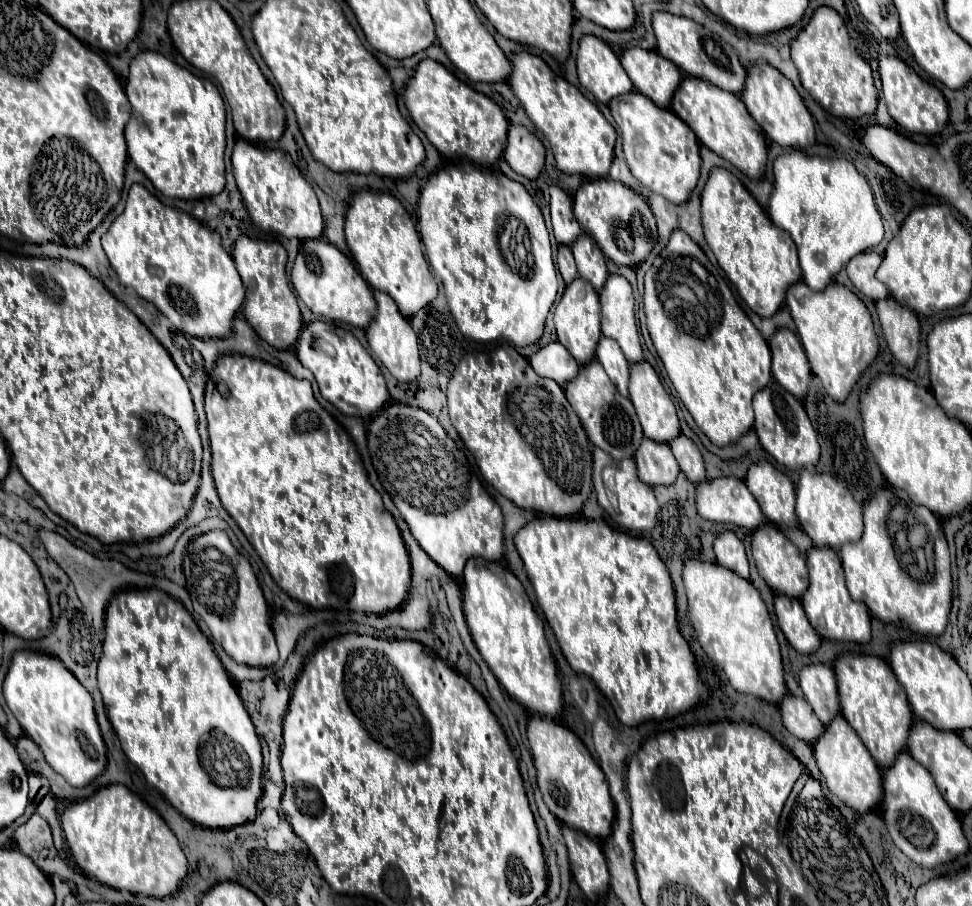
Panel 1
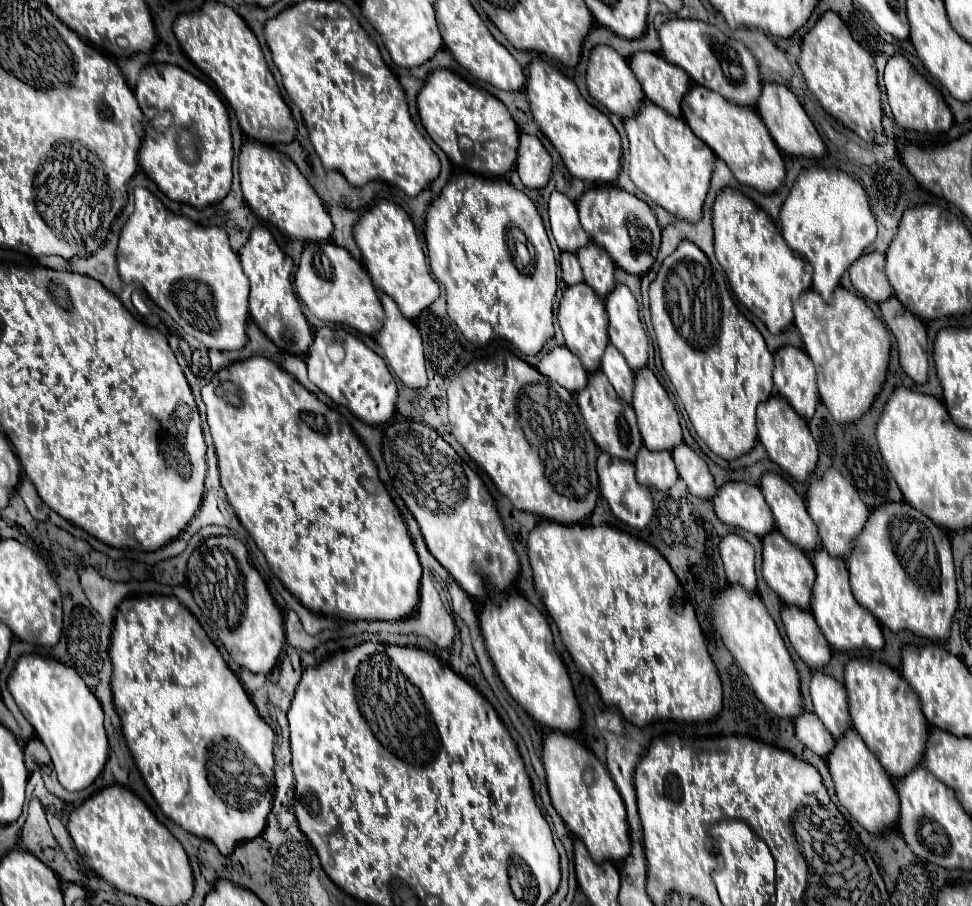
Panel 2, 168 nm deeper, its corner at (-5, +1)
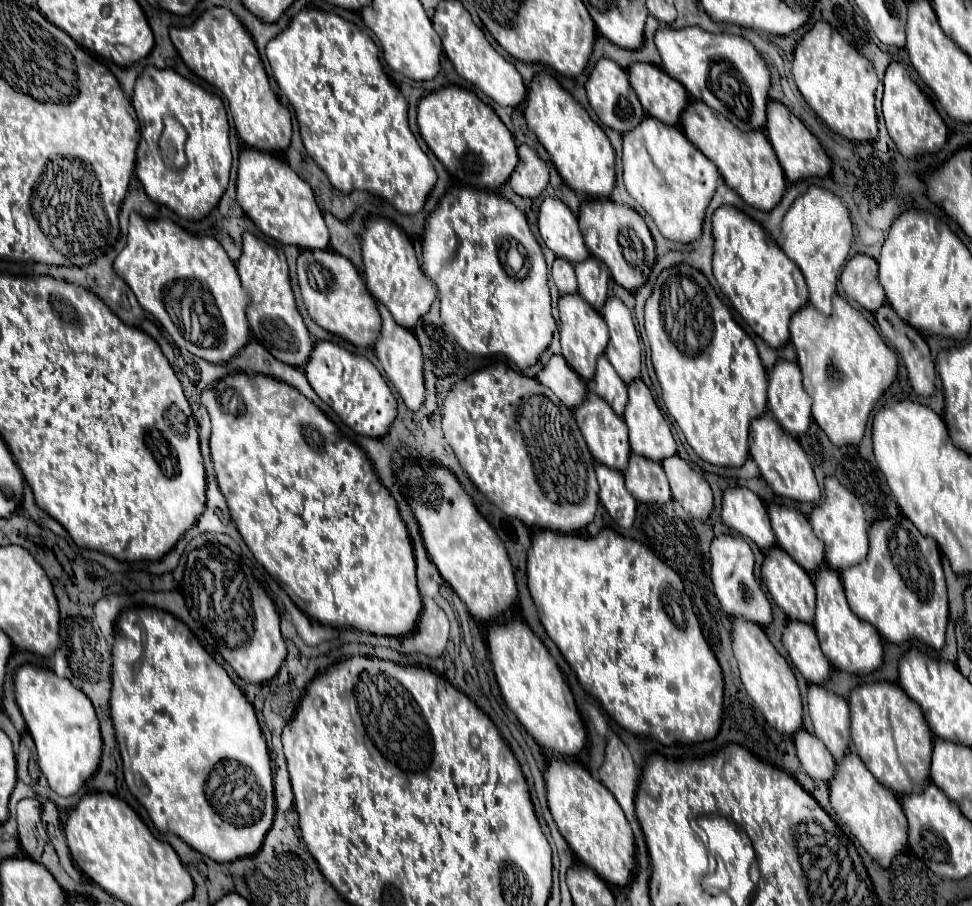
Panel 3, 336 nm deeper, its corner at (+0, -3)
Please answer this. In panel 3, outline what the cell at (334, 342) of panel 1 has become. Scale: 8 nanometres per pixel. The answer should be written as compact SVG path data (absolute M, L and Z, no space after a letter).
M317 341L305 367L313 391L349 425L355 433L367 437L383 437L397 415L397 401L377 371L363 355L355 355L333 341Z

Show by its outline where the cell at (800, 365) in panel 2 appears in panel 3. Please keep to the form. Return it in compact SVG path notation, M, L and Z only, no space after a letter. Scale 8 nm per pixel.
M777 359L769 373L767 403L777 423L793 437L801 437L811 425L811 397L807 395L797 363Z

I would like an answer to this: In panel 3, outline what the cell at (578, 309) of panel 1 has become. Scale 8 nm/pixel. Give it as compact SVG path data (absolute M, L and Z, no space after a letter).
M579 293L563 295L559 299L557 311L559 311L559 335L561 335L563 357L579 377L589 381L595 375L595 361L599 355L603 355L607 345L607 337L609 337L607 325L601 313L597 313L591 305L587 305L587 301Z

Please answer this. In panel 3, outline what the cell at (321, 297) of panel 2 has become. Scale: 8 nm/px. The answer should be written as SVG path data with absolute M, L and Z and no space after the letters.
M327 249L303 251L297 259L297 277L307 313L319 327L357 347L369 347L375 343L381 331L381 317L375 299L367 291L363 279L359 281L359 273L347 257Z

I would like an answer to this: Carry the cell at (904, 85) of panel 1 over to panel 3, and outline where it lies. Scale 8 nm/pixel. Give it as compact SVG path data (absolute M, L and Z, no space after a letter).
M893 61L885 71L885 93L883 93L883 117L891 139L897 143L903 157L915 157L923 153L939 151L947 141L947 125L933 107L933 103L921 93L917 83L907 75L905 67Z

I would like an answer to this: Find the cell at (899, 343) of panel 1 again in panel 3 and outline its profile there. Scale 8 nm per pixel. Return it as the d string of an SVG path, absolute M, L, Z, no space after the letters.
M885 303L875 311L875 319L879 323L881 333L893 343L901 359L905 361L909 381L917 395L933 395L935 393L935 369L931 361L931 353L923 337L909 323L901 321L897 313Z

